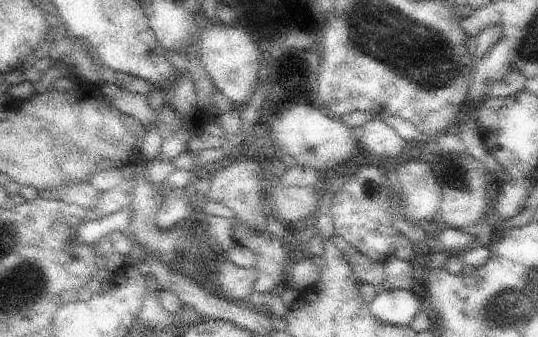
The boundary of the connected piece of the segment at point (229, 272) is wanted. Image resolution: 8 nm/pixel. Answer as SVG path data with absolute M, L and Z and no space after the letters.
M228 258L226 260L220 260L222 264L220 270L218 270L218 286L232 298L246 298L248 294L254 294L254 284L258 280L258 264L250 270L244 270L244 268L238 268L236 264L232 264Z

